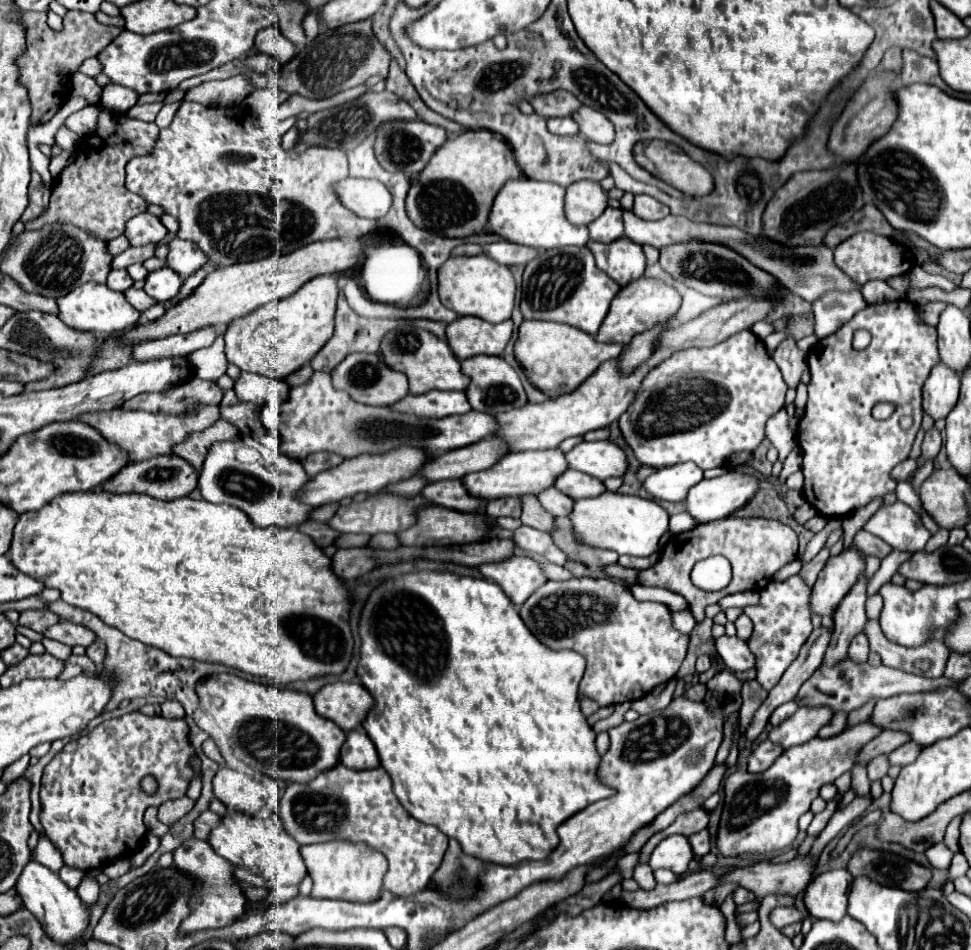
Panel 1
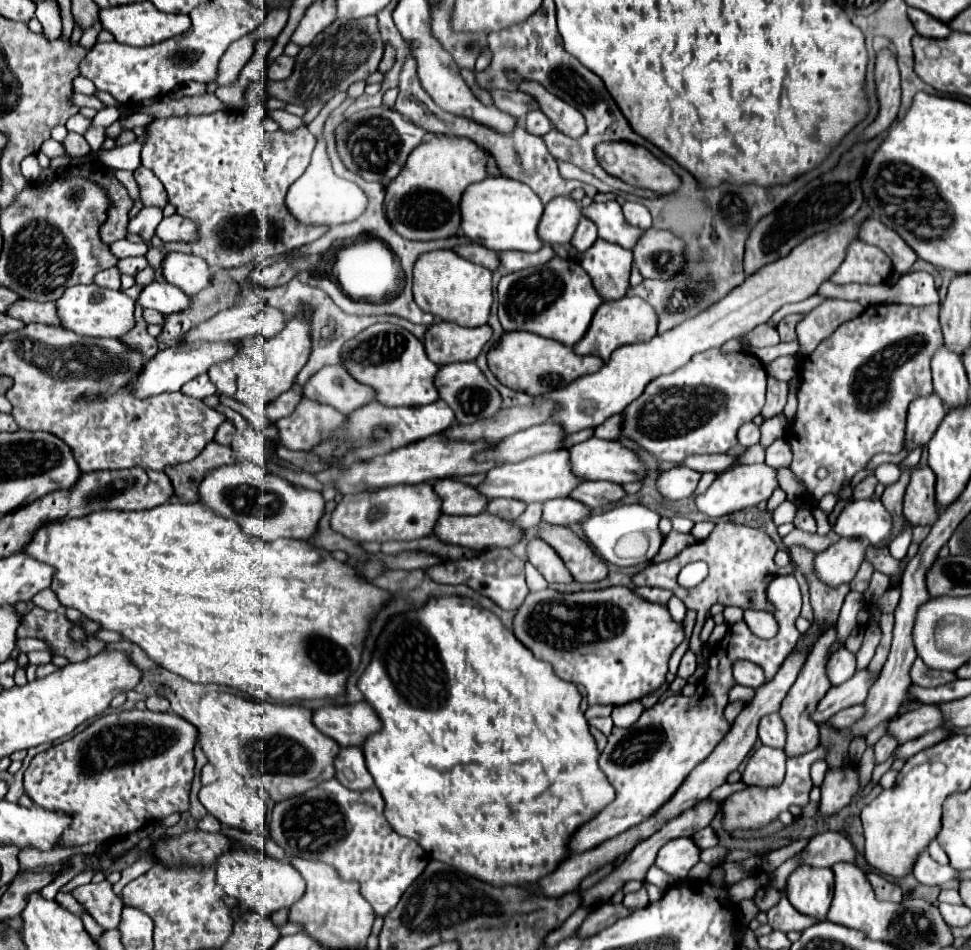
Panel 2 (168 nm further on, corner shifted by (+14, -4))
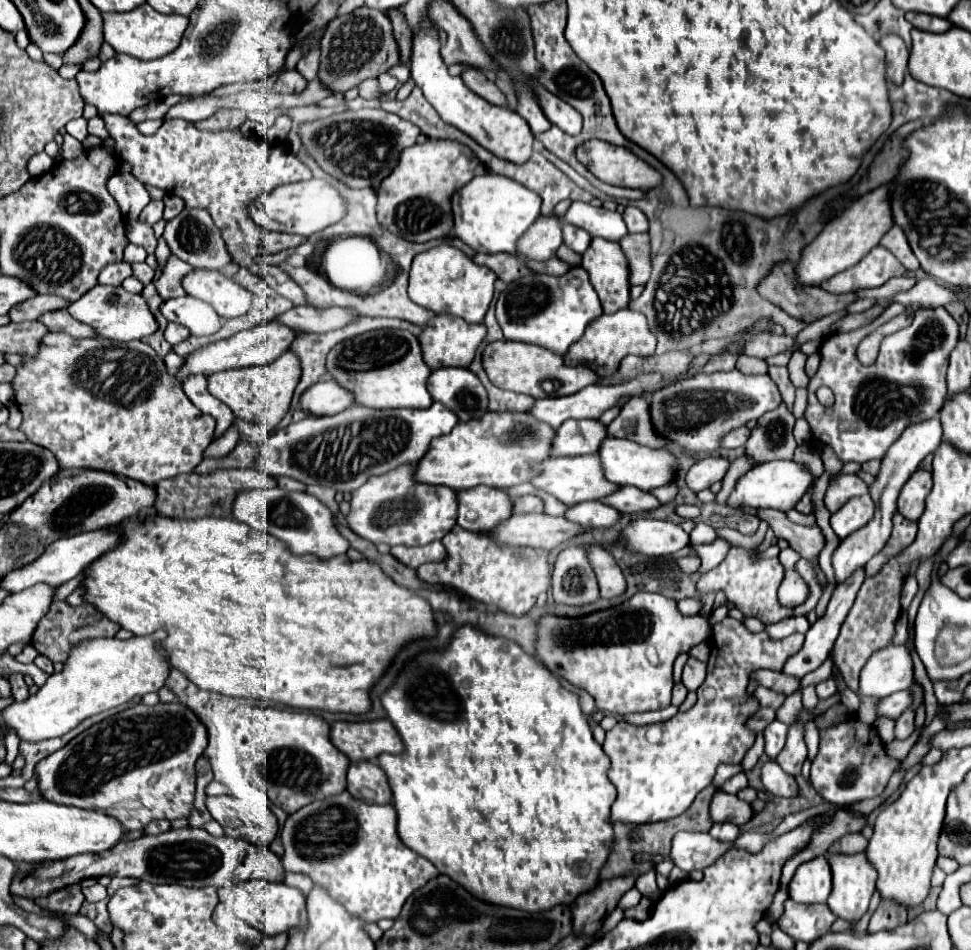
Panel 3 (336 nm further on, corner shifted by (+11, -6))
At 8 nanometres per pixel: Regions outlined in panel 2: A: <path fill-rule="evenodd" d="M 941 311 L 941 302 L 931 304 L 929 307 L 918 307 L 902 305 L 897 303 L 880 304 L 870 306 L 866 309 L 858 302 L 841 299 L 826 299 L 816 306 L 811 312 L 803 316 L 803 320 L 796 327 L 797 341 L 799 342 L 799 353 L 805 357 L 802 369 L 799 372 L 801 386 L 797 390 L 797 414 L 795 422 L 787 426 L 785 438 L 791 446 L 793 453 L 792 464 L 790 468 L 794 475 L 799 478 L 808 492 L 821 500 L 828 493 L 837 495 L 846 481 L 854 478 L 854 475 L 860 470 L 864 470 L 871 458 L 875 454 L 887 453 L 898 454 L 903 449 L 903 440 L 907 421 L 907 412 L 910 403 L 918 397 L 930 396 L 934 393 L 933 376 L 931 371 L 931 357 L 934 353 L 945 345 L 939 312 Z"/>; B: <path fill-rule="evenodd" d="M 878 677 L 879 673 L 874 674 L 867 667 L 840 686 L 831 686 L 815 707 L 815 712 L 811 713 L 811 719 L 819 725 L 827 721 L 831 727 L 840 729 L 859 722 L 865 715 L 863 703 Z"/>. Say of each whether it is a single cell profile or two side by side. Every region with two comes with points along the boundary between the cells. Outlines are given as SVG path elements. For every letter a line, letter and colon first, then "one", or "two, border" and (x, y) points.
A: two, border (864, 310), (857, 316), (842, 322), (805, 357)
B: two, border (862, 704), (850, 705), (840, 709), (826, 720)

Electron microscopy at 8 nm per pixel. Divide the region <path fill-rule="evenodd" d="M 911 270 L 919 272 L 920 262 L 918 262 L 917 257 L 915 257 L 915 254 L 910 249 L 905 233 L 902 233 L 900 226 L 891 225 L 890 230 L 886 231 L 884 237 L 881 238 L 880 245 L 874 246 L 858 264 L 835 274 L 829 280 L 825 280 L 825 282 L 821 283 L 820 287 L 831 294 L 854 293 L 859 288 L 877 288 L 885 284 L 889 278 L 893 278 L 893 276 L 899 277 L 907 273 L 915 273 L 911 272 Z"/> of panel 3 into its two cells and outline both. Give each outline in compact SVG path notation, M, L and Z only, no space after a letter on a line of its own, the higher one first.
M891 225L890 230L886 231L884 237L881 238L880 245L893 253L893 256L897 258L898 262L901 262L908 273L915 273L911 270L919 272L920 262L910 249L905 233L902 233L900 226Z
M878 245L874 246L858 264L825 280L820 287L831 294L854 293L859 288L877 288L885 284L889 278L907 273L893 253Z

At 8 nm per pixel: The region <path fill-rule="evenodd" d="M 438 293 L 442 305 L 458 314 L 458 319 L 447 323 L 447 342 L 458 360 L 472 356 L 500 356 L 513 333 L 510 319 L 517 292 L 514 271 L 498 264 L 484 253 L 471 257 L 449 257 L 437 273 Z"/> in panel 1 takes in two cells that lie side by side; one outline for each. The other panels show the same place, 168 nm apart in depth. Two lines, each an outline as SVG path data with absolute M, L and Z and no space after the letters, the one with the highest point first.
M484 253L471 257L449 257L439 268L437 280L442 305L456 312L458 317L477 316L486 322L499 324L512 316L517 292L514 271Z
M465 315L447 323L446 336L450 349L460 361L477 355L502 357L512 329L511 319L493 324L477 316Z

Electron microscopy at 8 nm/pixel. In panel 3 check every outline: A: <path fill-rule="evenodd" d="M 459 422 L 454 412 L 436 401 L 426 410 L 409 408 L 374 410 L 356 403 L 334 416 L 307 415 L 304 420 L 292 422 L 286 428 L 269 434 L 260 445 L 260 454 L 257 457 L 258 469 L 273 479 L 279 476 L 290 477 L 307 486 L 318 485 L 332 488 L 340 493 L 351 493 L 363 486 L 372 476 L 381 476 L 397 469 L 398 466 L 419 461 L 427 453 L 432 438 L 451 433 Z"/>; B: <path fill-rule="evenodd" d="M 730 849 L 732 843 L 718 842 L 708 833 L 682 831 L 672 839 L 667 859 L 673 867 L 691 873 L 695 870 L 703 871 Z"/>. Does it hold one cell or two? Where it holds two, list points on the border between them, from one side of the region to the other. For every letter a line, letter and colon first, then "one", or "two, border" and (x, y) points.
A: one
B: one

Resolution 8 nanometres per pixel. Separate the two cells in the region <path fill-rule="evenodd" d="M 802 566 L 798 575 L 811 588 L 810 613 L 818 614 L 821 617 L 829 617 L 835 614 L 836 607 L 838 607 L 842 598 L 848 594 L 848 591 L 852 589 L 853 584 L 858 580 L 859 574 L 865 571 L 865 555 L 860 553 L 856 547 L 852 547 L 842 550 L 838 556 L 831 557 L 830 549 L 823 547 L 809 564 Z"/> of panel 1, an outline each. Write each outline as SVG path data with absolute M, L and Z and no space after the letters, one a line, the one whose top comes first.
M823 547L823 549L818 552L817 556L812 558L809 564L802 565L803 567L798 575L803 578L802 580L807 586L810 588L814 587L813 585L816 583L818 574L821 572L822 568L824 568L830 557L830 549Z
M856 547L844 549L838 556L830 557L811 588L810 613L821 617L833 616L836 607L863 571L865 555Z

